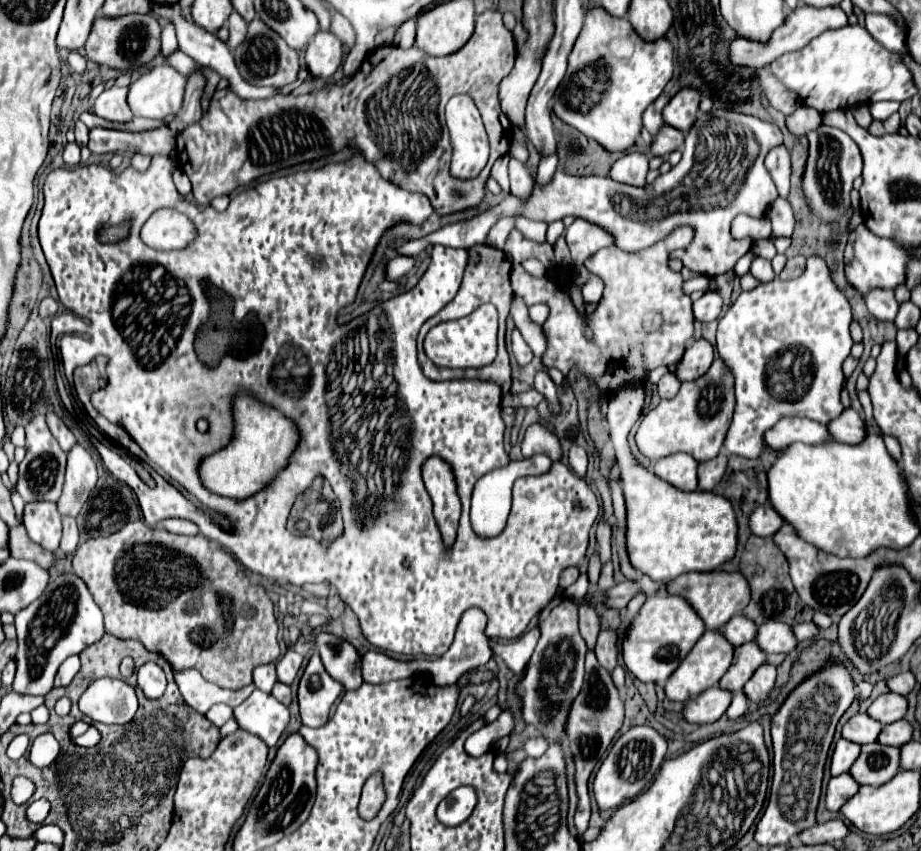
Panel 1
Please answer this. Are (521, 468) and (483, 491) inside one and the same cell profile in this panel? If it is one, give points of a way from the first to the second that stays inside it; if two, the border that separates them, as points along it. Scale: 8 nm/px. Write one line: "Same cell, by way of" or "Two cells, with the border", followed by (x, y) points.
Same cell, by way of (502, 480)

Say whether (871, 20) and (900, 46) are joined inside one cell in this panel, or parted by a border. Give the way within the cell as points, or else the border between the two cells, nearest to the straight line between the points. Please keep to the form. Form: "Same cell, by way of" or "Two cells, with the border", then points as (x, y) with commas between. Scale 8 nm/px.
Same cell, by way of (890, 32), (896, 43)

